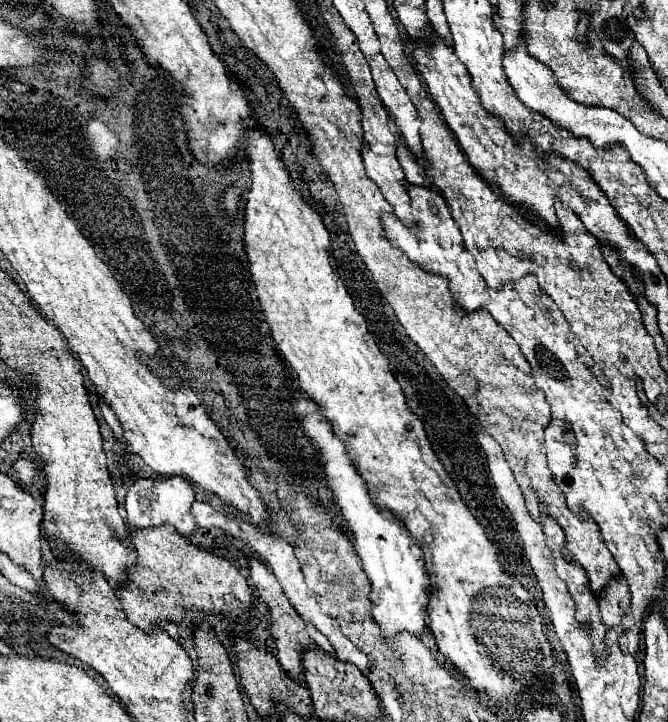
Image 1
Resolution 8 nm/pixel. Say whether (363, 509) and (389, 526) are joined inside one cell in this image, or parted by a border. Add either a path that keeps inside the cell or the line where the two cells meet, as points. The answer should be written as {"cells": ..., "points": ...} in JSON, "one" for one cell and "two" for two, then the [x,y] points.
{"cells":"one","points":[[375,518]]}

